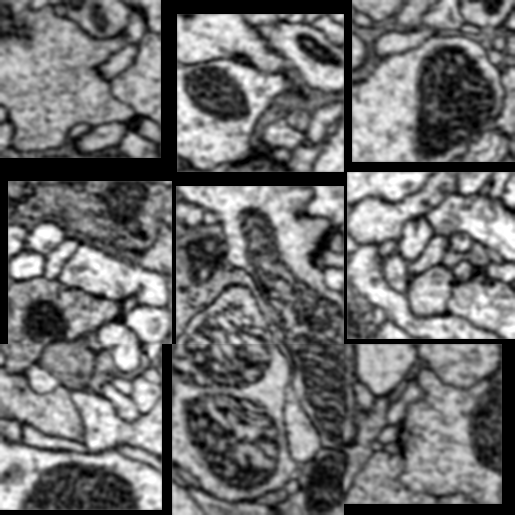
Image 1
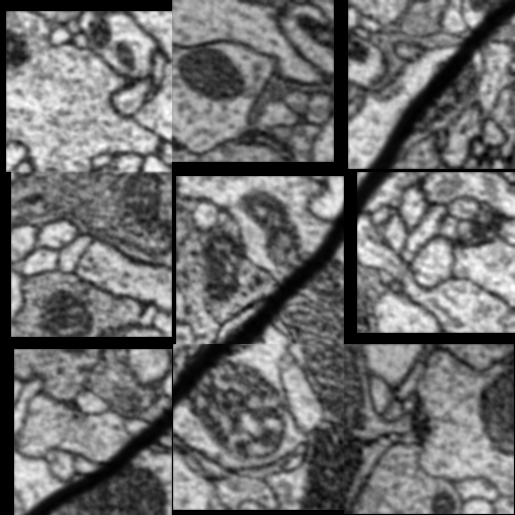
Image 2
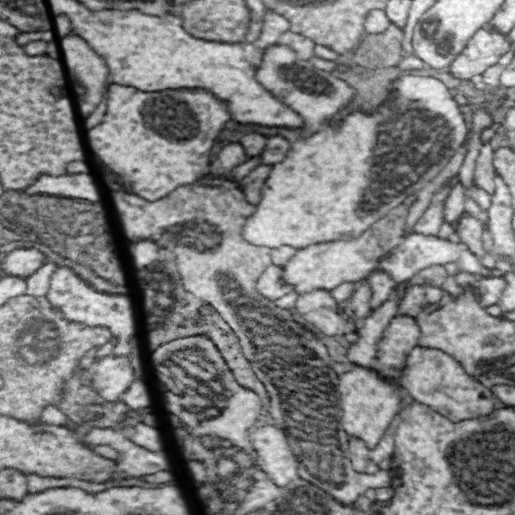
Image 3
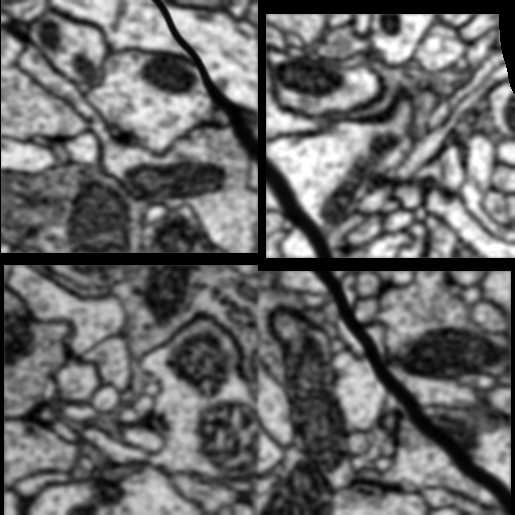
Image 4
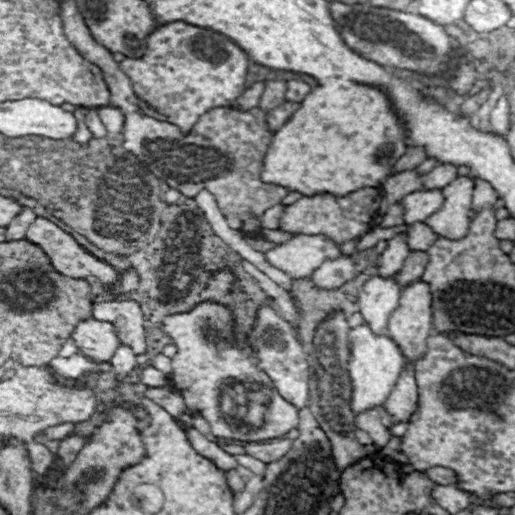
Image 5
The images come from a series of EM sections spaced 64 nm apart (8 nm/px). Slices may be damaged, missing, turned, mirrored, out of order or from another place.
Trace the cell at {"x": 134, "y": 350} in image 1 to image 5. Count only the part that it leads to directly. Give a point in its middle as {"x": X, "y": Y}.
{"x": 124, "y": 360}

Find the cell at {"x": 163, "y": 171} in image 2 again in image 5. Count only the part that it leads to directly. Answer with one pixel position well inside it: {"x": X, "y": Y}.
{"x": 113, "y": 119}

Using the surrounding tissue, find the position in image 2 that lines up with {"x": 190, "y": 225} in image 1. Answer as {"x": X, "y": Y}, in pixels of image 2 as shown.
{"x": 205, "y": 217}

